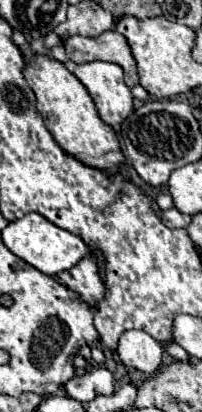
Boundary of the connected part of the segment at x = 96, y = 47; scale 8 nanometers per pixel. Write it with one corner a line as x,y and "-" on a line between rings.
115,30
103,32
97,38
85,38
85,36
71,36
69,40
63,42
65,52
69,60
83,64
91,60
105,60
105,62
115,62
123,68
125,72
125,84
129,88
139,84
137,76
137,64
131,54
131,48
127,44
127,38

